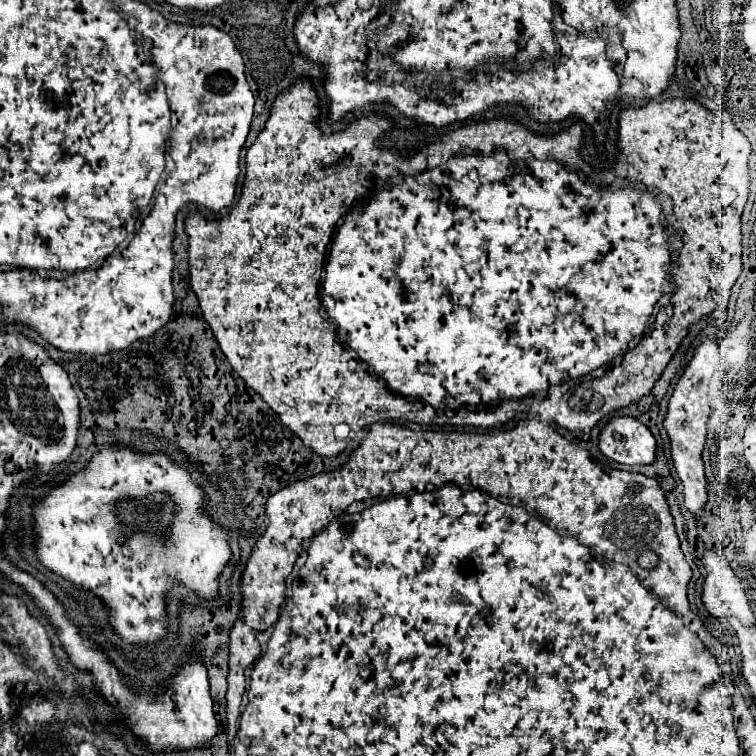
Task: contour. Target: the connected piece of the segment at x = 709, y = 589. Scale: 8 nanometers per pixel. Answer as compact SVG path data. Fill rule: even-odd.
M705 550L703 566L707 570L703 582L703 604L715 618L737 616L745 626L755 624L747 596L733 574L727 558L715 550Z

